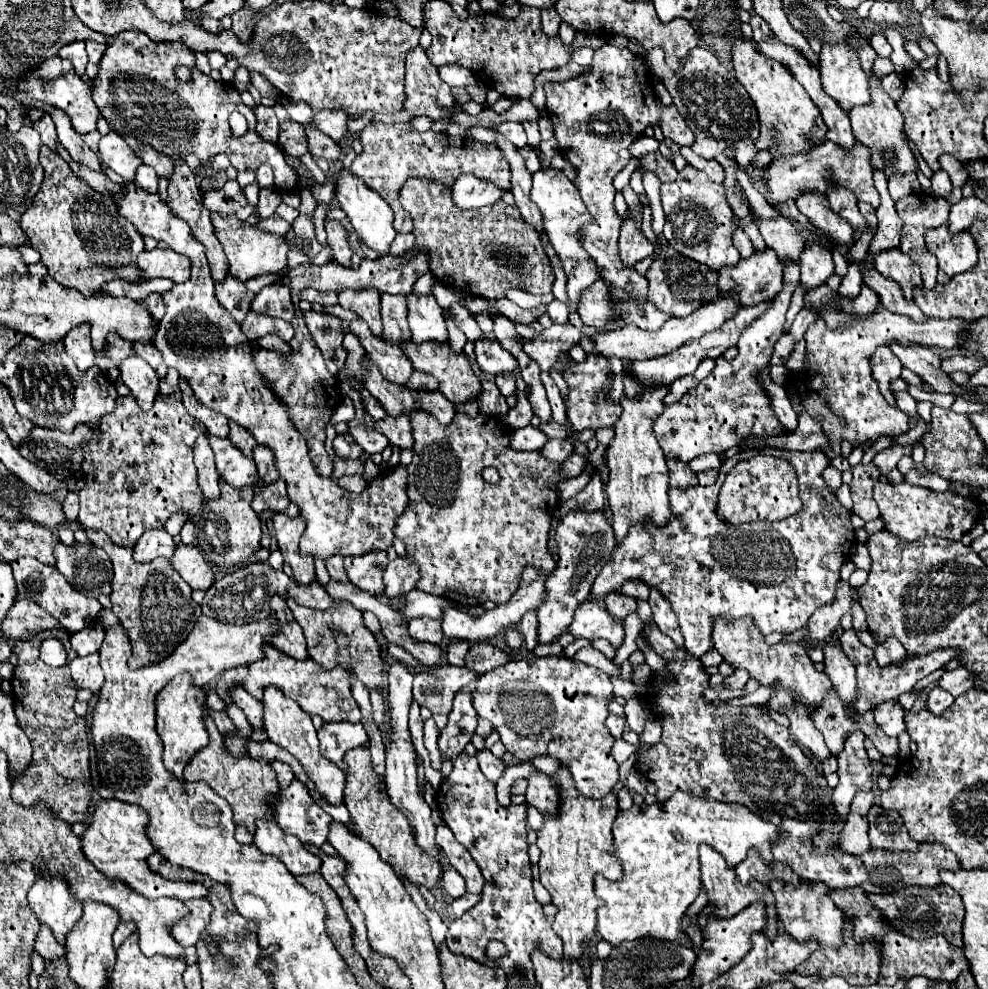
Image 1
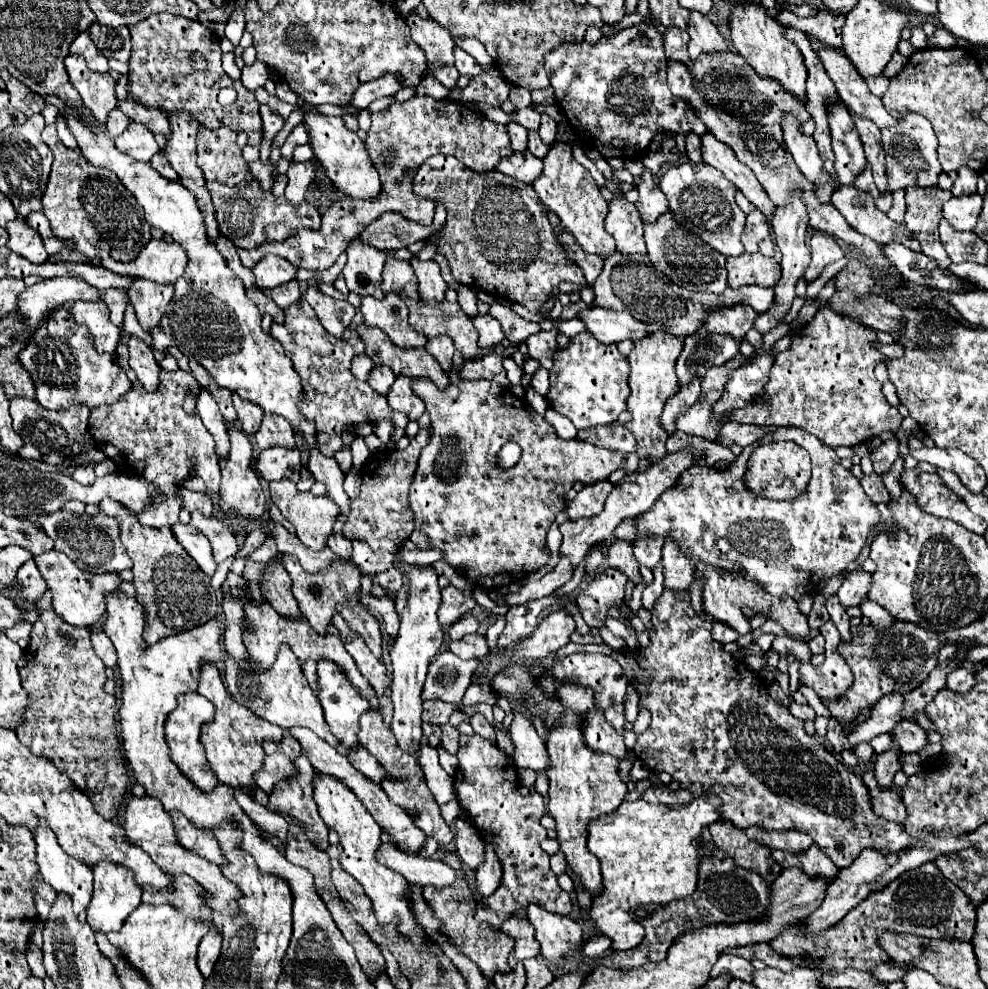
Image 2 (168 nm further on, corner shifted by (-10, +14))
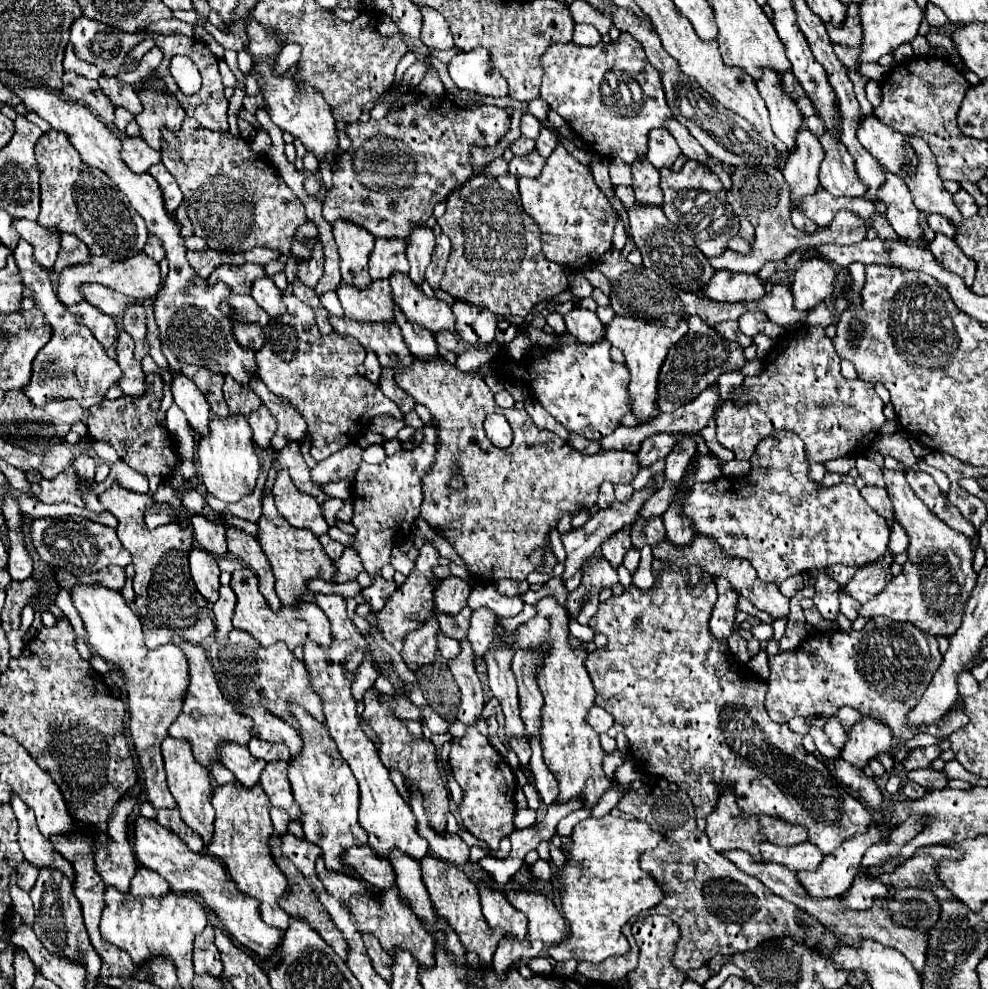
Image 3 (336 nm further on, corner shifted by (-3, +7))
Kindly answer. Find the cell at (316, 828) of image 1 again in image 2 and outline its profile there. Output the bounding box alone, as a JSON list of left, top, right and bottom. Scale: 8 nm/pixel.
[255,752,297,792]

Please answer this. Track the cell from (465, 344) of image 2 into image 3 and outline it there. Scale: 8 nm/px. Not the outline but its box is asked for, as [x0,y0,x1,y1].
[390,275,454,333]

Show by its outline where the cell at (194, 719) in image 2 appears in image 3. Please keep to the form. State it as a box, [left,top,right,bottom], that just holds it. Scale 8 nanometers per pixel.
[162,737,214,847]

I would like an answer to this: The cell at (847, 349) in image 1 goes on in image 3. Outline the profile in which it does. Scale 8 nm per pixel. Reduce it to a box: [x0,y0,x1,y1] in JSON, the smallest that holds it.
[716,325,886,463]

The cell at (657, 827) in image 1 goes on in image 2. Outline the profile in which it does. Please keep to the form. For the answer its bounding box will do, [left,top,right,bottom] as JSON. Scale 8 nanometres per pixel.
[587,794,723,950]

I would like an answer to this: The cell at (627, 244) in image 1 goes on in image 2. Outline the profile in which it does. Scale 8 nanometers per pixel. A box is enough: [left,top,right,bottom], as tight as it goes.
[635,170,669,224]

